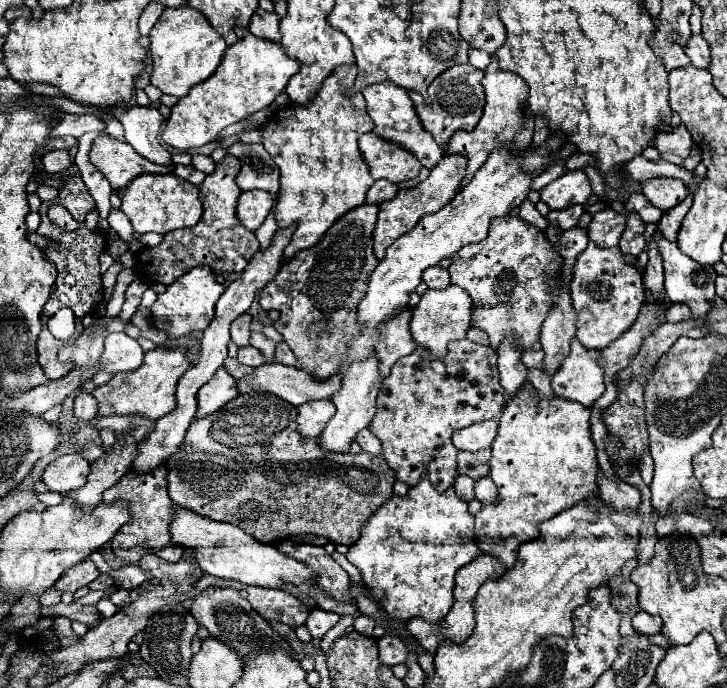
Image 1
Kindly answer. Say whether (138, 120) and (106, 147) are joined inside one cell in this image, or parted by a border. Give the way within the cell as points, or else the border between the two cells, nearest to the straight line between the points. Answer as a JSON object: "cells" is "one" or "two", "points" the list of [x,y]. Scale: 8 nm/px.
{"cells":"two","points":[[125,142],[128,142],[147,160],[173,168]]}

